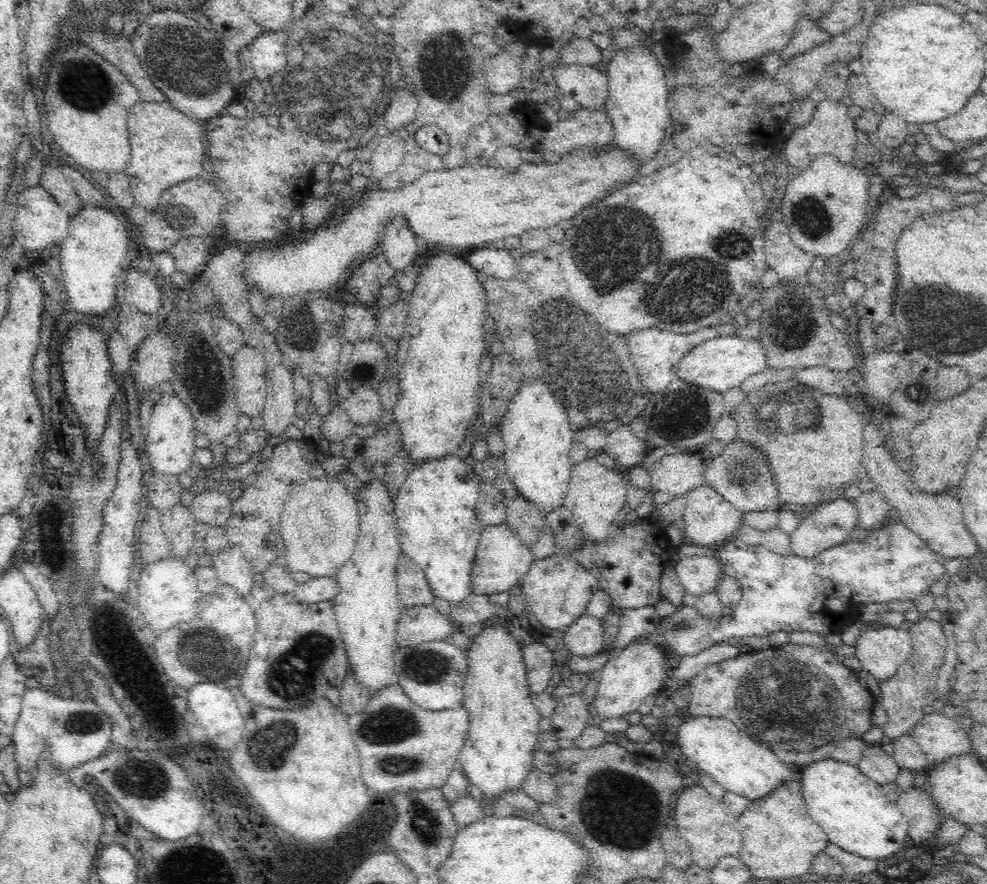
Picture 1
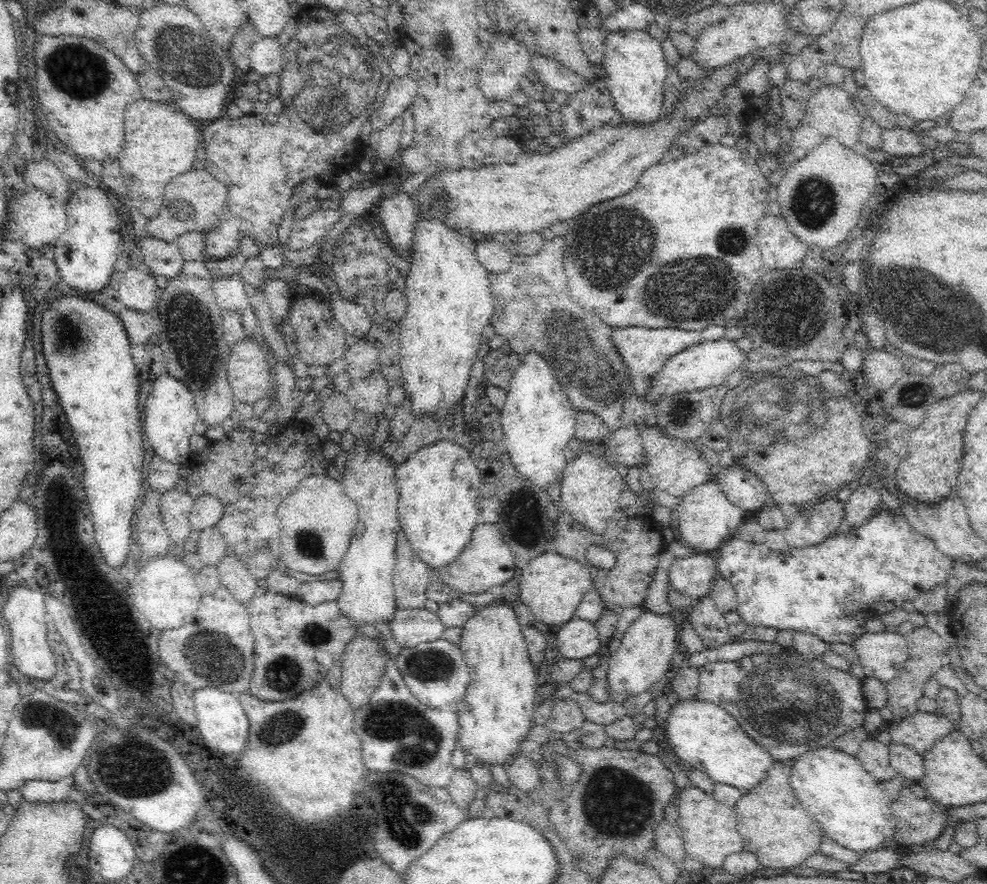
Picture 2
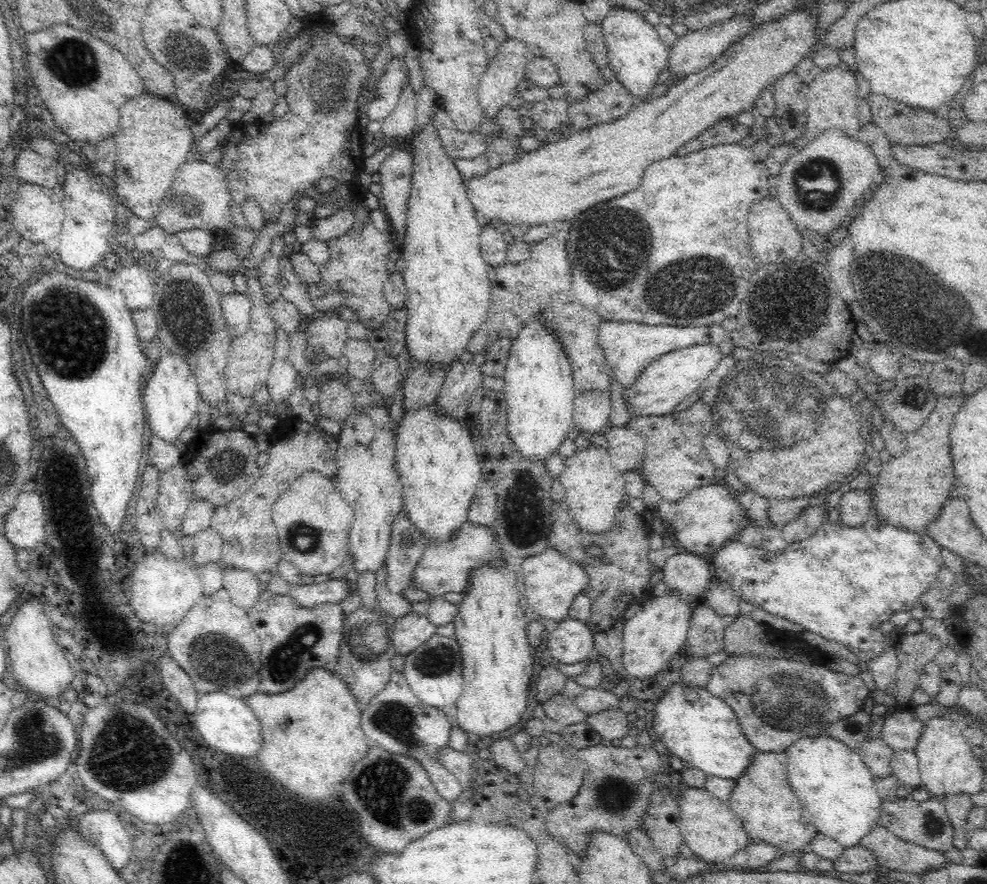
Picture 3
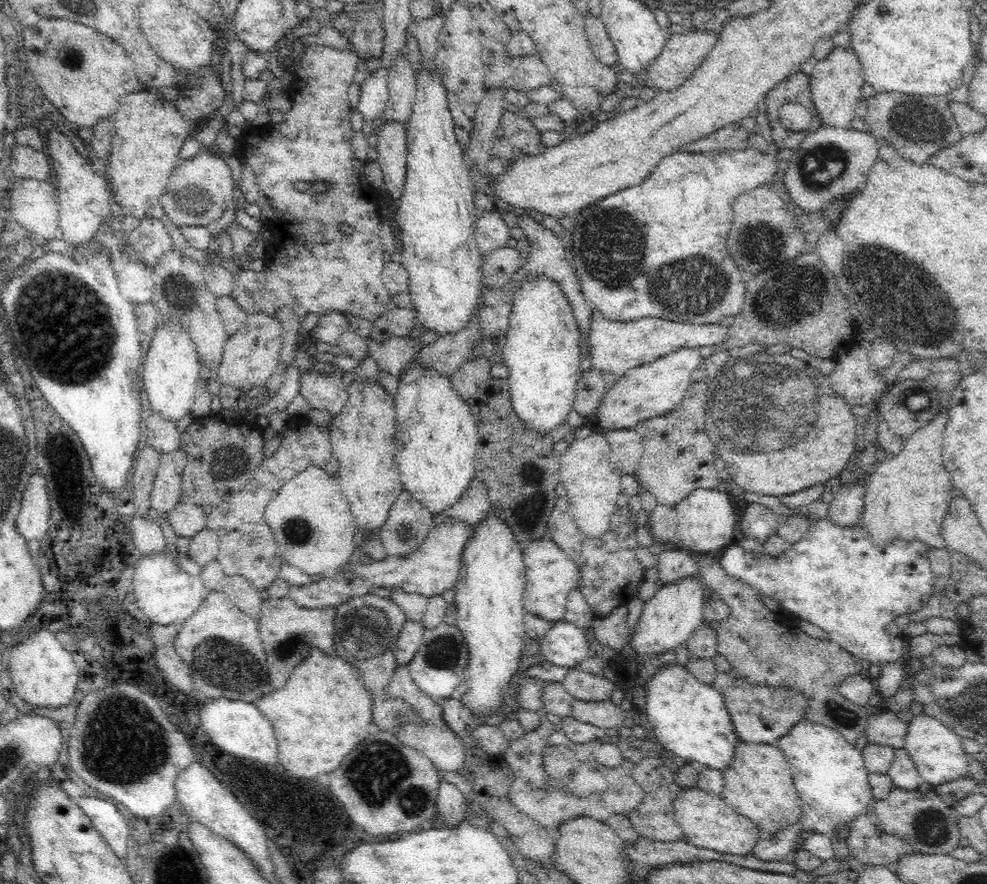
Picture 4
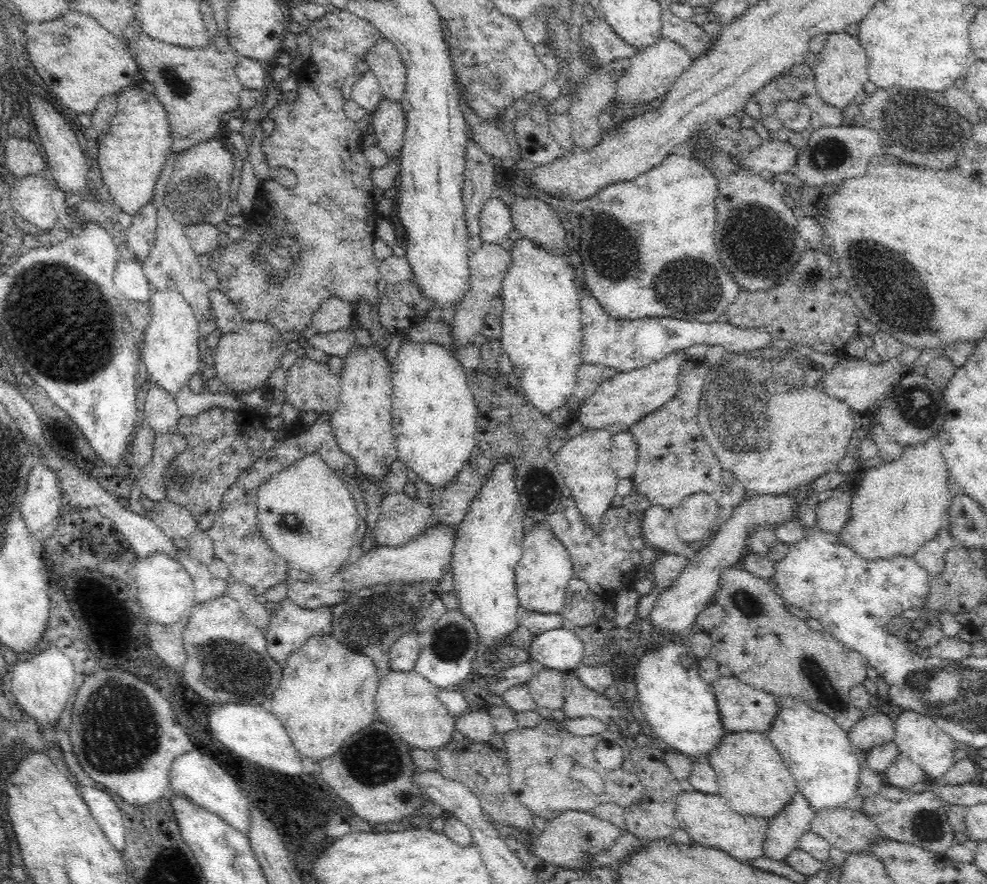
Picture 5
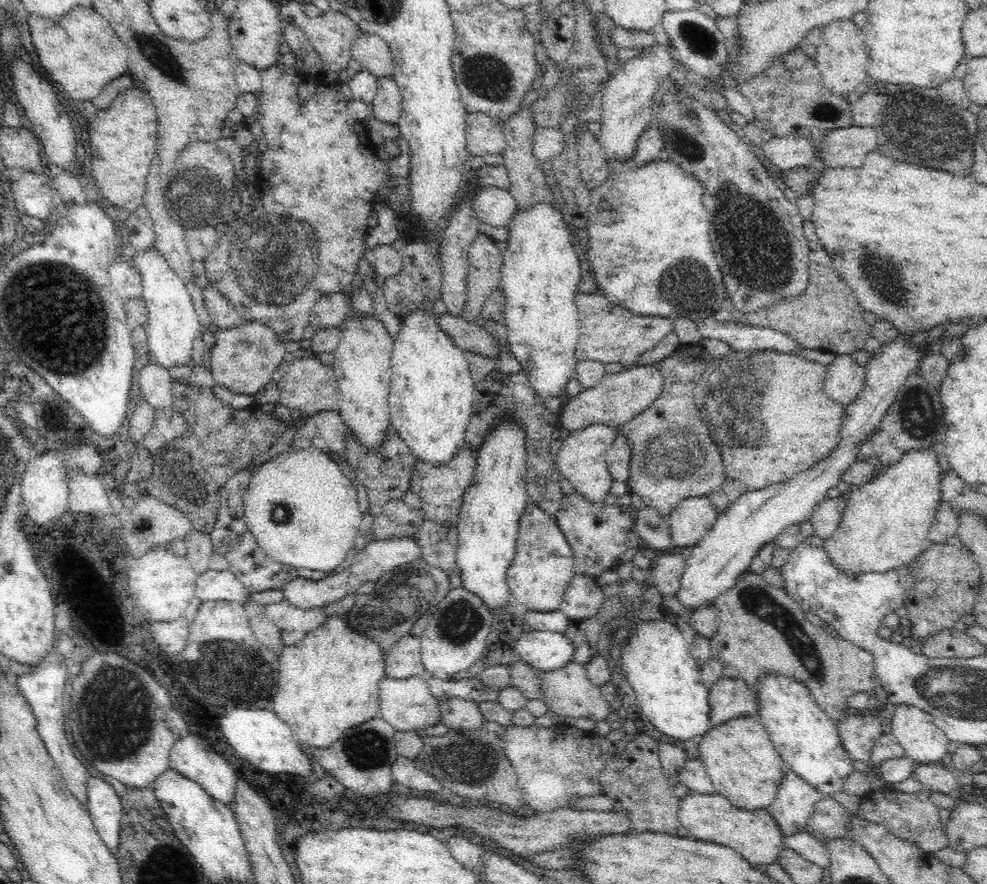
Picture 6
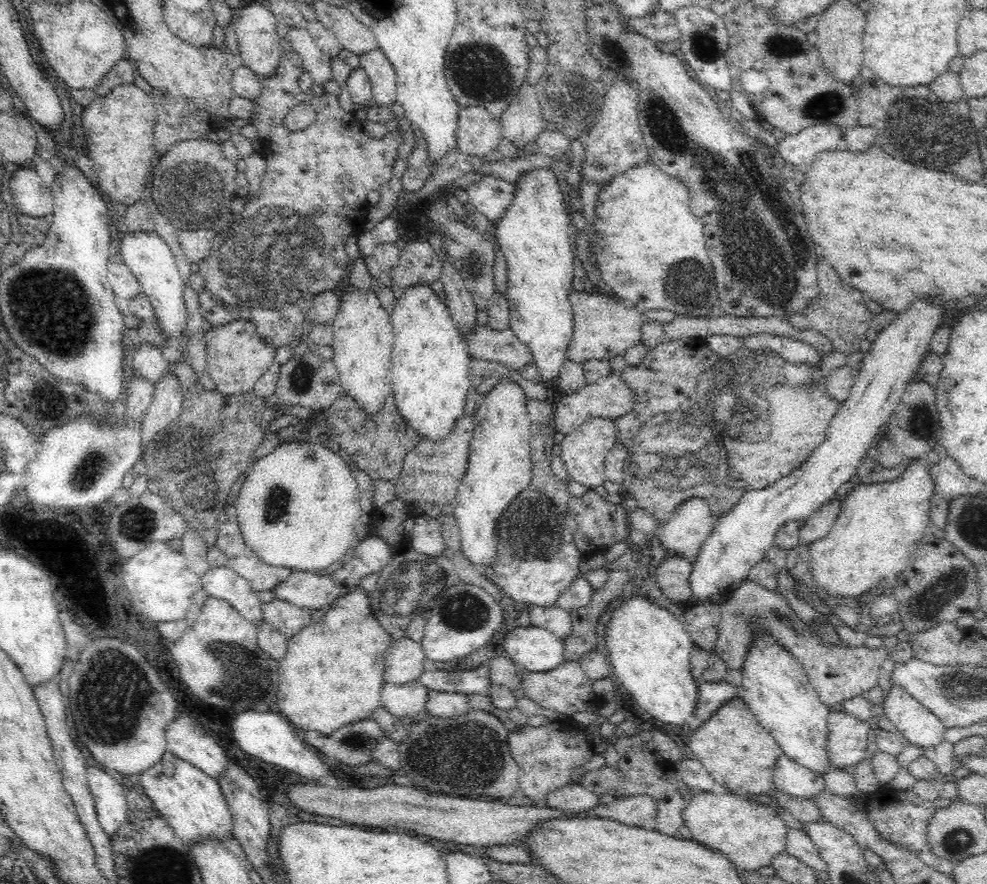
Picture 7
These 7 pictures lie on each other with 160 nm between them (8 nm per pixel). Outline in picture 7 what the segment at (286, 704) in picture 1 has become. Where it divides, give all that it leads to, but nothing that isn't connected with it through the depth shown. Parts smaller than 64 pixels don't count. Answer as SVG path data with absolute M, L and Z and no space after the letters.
M278 598L269 603L261 603L261 605L263 620L287 637L297 635L312 623L311 609L298 608Z

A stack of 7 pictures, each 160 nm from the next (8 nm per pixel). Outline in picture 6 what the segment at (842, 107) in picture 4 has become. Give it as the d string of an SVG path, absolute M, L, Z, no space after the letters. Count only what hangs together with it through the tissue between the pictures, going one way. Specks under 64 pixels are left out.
M840 19L820 29L820 44L817 46L814 64L820 71L824 87L833 95L842 95L856 90L868 75L869 56L864 45L863 29L856 26L851 19Z

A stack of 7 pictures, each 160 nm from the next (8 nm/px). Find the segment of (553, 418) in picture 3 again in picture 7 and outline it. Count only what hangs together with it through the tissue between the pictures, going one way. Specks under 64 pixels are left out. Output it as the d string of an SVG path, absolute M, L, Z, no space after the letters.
M541 168L528 171L522 180L515 184L517 190L512 204L495 222L499 248L506 259L507 299L509 308L509 328L522 344L530 349L532 363L545 385L555 389L561 368L567 358L567 350L573 340L575 319L573 306L569 301L574 282L574 255L568 235L568 210L557 178L550 169Z

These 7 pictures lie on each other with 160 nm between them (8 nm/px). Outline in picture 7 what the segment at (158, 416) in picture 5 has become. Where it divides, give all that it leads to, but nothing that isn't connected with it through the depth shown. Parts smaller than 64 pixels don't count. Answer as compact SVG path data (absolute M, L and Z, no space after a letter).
M142 343L134 354L134 368L135 374L156 386L169 372L169 363L162 357L161 349Z

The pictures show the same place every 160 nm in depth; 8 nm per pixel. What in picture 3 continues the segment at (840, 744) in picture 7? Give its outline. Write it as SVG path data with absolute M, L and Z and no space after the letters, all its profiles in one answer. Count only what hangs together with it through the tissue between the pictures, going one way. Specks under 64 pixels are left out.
M895 711L884 719L882 739L893 750L915 750L924 725L914 712Z

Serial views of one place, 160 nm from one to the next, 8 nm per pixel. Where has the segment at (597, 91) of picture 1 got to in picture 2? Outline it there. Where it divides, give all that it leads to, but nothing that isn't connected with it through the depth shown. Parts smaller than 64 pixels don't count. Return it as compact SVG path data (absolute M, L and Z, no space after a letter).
M533 55L531 69L549 91L560 90L560 92L565 92L568 96L583 91L592 83L592 81L582 78L577 72L562 66L552 57Z

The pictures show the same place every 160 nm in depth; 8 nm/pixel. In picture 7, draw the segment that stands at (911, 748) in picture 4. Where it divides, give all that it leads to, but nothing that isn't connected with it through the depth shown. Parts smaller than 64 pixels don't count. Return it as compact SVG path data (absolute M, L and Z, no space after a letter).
M892 687L882 706L888 720L910 745L924 750L946 740L940 719L906 693L904 687Z

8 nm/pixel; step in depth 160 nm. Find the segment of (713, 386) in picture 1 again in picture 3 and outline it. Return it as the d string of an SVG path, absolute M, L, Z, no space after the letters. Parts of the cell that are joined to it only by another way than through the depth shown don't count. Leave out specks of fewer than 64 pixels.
M697 344L660 356L650 363L634 386L626 390L631 417L669 415L686 397L701 390L710 373L725 356L719 345Z

